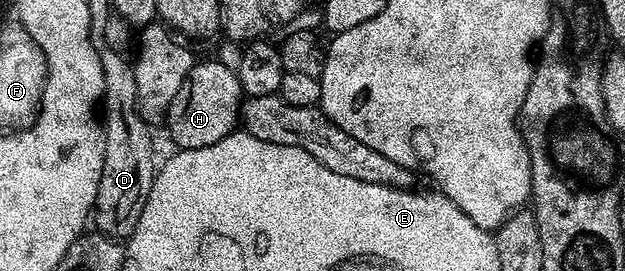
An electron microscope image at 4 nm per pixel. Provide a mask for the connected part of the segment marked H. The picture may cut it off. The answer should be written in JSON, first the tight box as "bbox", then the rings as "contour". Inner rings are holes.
{"bbox":[166,62,242,151],"contour":[[[197,62],[192,71],[181,82],[178,93],[166,116],[168,131],[181,151],[202,149],[222,141],[222,137],[233,134],[242,119],[242,92],[240,78],[235,70],[224,63]]]}

